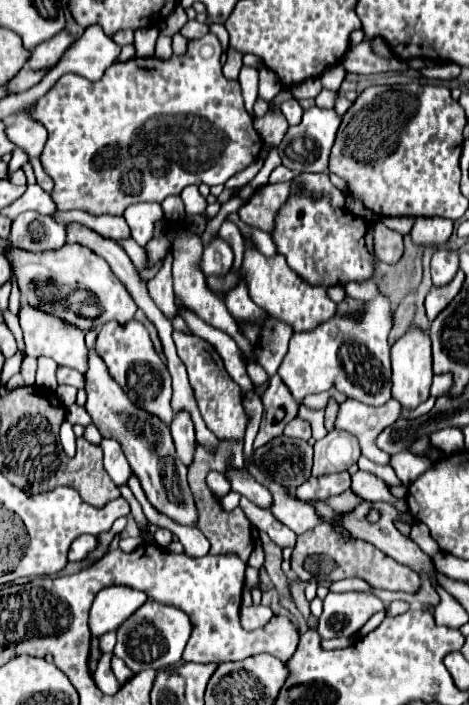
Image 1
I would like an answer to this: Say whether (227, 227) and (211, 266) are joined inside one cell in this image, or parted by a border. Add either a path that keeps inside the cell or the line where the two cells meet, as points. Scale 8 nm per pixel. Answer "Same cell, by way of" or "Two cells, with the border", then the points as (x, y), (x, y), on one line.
Two cells, with the border (218, 233), (218, 236), (224, 242), (228, 242), (234, 251), (235, 258), (231, 271)

